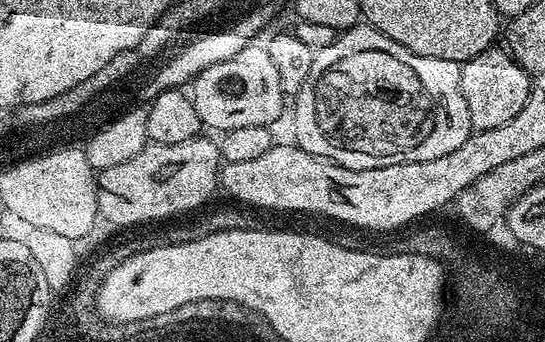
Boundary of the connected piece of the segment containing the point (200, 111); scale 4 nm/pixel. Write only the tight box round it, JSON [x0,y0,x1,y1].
[189,44,285,132]

